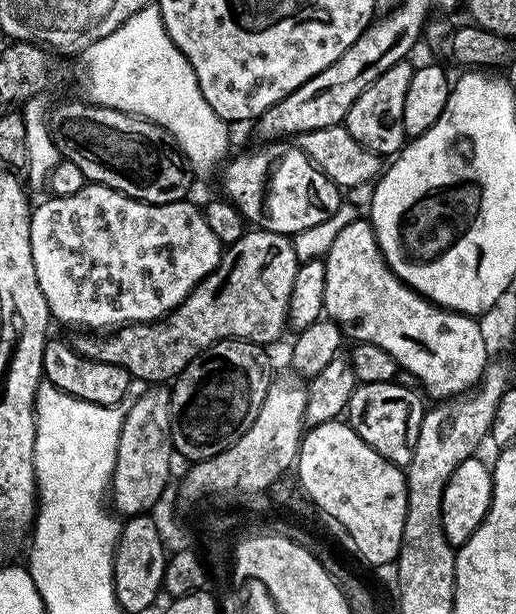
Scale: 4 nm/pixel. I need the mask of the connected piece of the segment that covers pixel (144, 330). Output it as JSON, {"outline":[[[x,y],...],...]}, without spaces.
{"outline":[[[257,227],[247,228],[242,237],[236,239],[236,243],[225,246],[214,270],[161,321],[123,325],[121,329],[99,336],[102,337],[99,341],[94,335],[78,335],[82,337],[72,341],[72,347],[83,357],[93,357],[104,363],[112,363],[116,367],[124,367],[133,380],[147,383],[173,382],[175,377],[182,374],[184,367],[188,367],[188,363],[196,359],[196,355],[200,355],[217,341],[237,339],[251,341],[253,345],[270,347],[270,344],[288,329],[292,287],[296,283],[296,271],[300,264],[300,256],[298,257],[290,241],[293,240],[285,233],[273,233]]]}

